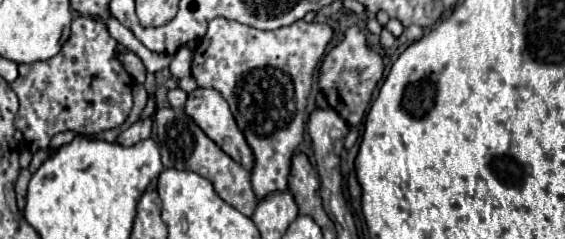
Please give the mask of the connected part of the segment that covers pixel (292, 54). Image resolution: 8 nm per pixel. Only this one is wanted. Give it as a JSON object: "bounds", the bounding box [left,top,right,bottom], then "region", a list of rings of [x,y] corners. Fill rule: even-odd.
{"bounds":[192,17,334,201],"region":[[[218,17],[210,21],[208,33],[200,39],[198,47],[194,49],[192,77],[196,79],[198,85],[206,85],[222,93],[222,97],[228,101],[234,113],[238,127],[242,129],[248,145],[254,151],[256,163],[252,169],[252,187],[258,201],[266,199],[270,193],[288,189],[290,157],[294,155],[296,147],[304,137],[306,101],[312,87],[312,75],[320,59],[324,57],[332,37],[334,37],[332,27],[328,23],[318,23],[318,21],[306,23],[304,19],[300,19],[288,27],[280,27],[274,31],[260,31],[256,27],[248,27],[238,21]]]}

